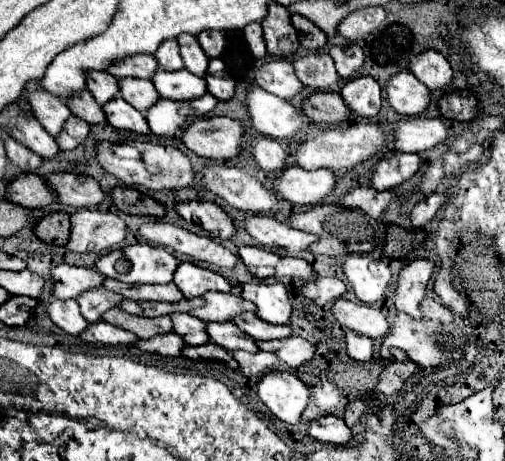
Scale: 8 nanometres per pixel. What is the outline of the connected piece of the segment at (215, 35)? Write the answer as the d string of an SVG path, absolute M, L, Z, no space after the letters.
M202 31L198 35L198 41L210 59L220 57L226 47L226 35L220 31Z

